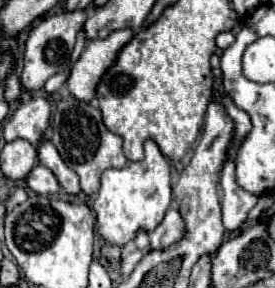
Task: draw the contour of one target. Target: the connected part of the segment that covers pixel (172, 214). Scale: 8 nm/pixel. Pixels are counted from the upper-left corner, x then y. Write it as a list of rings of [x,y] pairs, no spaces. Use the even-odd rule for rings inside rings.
[[[172,206],[164,220],[158,224],[158,228],[154,228],[150,232],[150,248],[164,248],[164,246],[170,246],[172,242],[178,242],[186,236],[186,224],[184,224],[184,218],[182,214],[178,212],[176,206]]]

